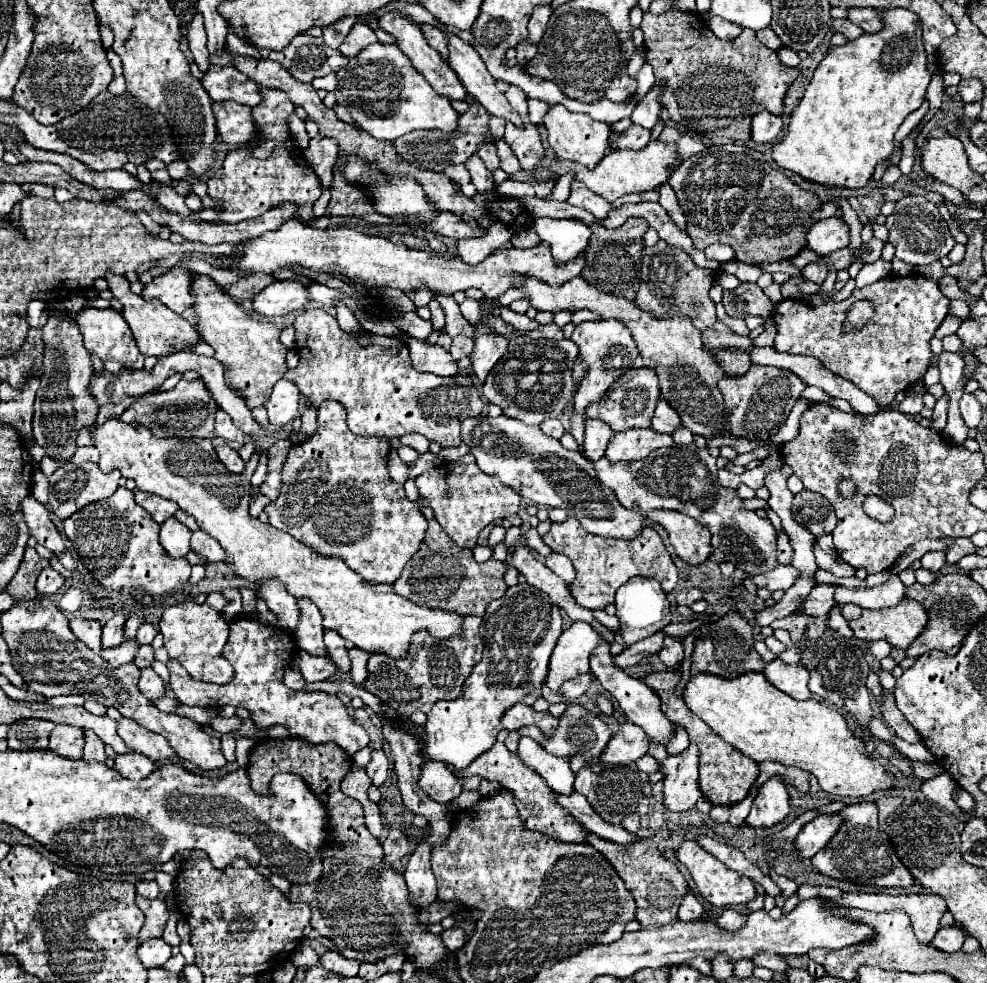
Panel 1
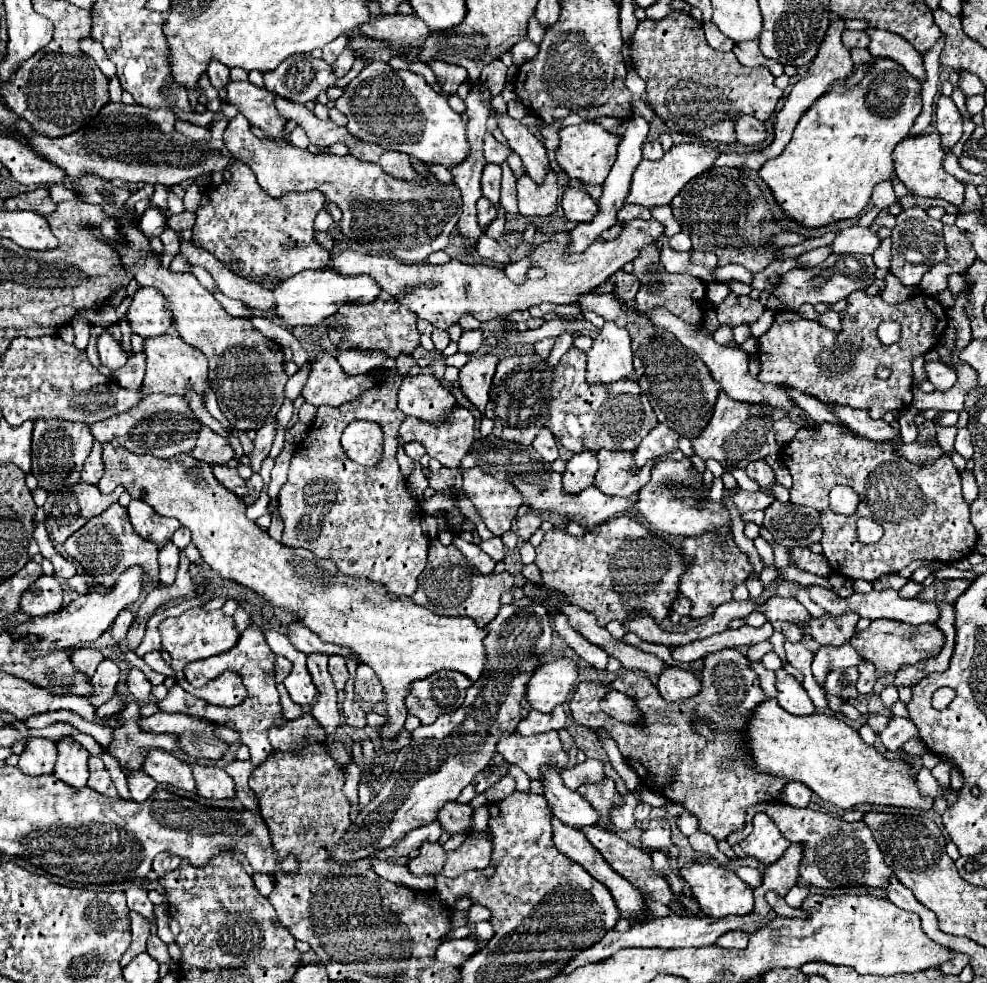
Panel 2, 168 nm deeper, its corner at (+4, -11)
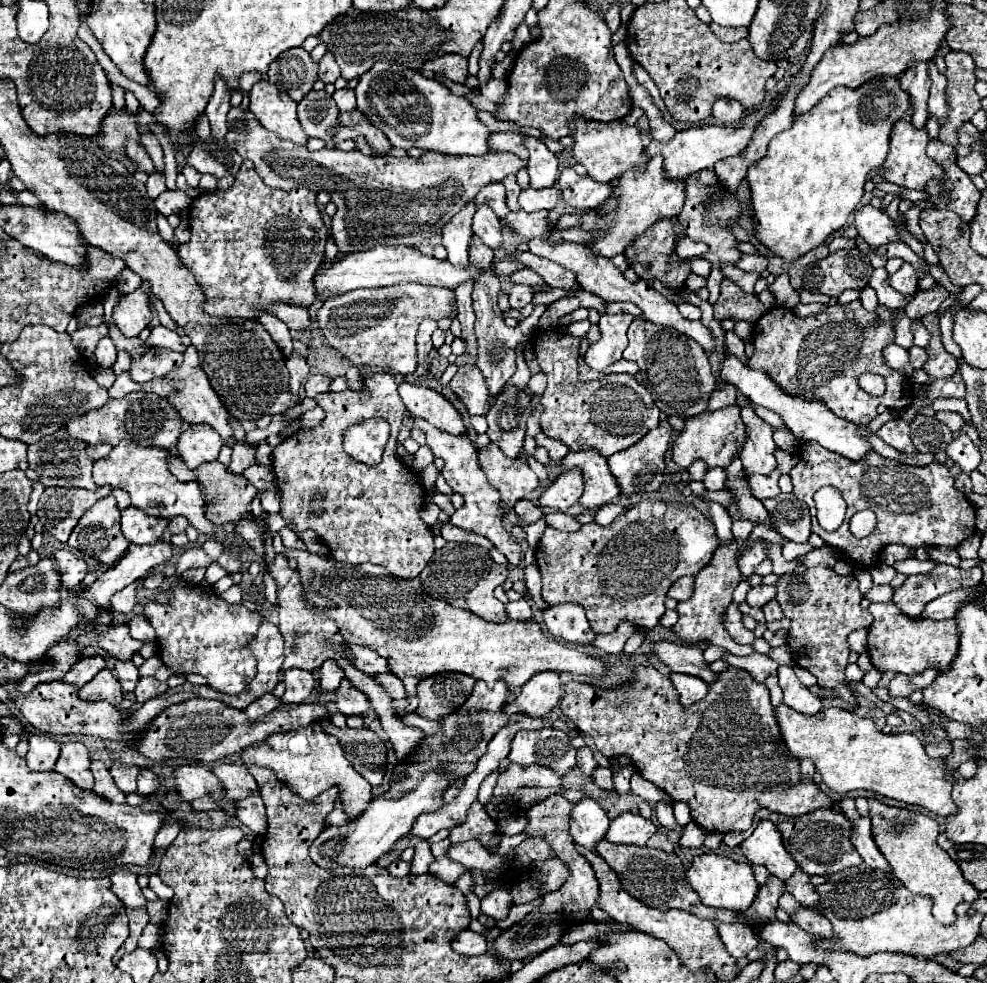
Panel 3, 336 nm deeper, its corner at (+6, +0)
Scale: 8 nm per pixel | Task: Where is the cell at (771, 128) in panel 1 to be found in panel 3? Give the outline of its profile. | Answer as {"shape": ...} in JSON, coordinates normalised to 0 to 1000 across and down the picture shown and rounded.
{"shape":[[[730,100],[722,106],[722,120],[728,124],[728,126],[747,126],[751,124],[755,116],[755,110],[751,106],[747,106],[745,102],[737,102],[737,100]]]}

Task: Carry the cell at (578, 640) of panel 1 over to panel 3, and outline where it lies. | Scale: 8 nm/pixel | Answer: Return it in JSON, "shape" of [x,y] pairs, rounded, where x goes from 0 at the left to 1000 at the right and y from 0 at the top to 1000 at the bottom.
{"shape":[[[546,684],[540,692],[534,692],[528,706],[510,718],[514,726],[530,724],[536,728],[552,728],[568,712],[568,686],[566,684]]]}

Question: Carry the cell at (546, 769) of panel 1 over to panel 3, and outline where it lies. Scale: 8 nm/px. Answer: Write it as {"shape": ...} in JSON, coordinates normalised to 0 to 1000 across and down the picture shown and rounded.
{"shape":[[[589,812],[581,820],[576,840],[581,855],[603,867],[603,857],[609,855],[617,842],[617,832],[603,814]]]}

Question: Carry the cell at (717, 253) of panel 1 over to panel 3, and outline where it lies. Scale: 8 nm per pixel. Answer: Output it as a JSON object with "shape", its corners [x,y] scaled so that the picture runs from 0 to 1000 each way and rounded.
{"shape":[[[690,242],[686,248],[686,258],[692,262],[700,262],[700,260],[712,260],[718,254],[716,248],[712,246],[702,246],[700,242]]]}

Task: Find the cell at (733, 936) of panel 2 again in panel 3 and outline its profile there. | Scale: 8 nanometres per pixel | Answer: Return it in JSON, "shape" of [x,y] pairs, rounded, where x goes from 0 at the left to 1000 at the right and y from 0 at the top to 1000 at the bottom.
{"shape":[[[743,938],[743,940],[728,940],[726,942],[728,952],[737,964],[737,968],[745,975],[757,973],[769,958],[769,954],[761,948],[759,942],[751,940],[751,938]]]}

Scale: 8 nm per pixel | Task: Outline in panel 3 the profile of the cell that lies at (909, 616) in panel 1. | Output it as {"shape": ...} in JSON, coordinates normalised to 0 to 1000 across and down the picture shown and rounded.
{"shape":[[[882,614],[880,623],[884,625],[884,635],[880,637],[880,653],[878,663],[882,667],[884,678],[891,684],[913,684],[927,686],[937,682],[939,678],[947,678],[949,682],[961,680],[961,673],[970,665],[972,647],[966,631],[925,631],[917,627],[907,614]]]}

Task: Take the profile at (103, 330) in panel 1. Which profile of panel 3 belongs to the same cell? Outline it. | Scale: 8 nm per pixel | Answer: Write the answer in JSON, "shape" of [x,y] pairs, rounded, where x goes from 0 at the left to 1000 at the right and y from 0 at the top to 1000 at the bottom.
{"shape":[[[110,342],[100,346],[100,350],[96,354],[96,364],[98,364],[98,370],[104,372],[104,374],[112,374],[117,370],[119,354],[117,354],[117,350],[114,350],[114,346]]]}

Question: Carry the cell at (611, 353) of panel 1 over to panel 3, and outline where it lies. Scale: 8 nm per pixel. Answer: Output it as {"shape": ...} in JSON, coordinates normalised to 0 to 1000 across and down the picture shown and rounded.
{"shape":[[[611,319],[607,326],[609,344],[601,348],[593,358],[593,368],[611,378],[615,372],[627,368],[631,364],[631,356],[635,354],[635,336],[641,328],[639,319]]]}

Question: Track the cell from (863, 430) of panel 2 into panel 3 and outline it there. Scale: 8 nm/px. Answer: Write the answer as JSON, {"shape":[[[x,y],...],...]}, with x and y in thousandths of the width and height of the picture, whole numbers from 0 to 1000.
{"shape":[[[913,425],[897,429],[897,431],[891,435],[889,444],[891,444],[893,448],[897,448],[899,452],[907,454],[907,456],[913,458],[913,460],[927,460],[927,454],[925,454],[925,450],[923,450],[923,446],[921,446],[921,431],[919,431],[917,427],[913,427]]]}

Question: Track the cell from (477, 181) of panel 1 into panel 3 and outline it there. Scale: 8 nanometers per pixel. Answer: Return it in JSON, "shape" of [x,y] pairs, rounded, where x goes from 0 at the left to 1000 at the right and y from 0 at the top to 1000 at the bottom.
{"shape":[[[487,210],[481,220],[479,220],[479,236],[495,250],[495,252],[506,252],[510,242],[508,242],[508,226],[502,220],[502,216],[495,210]]]}

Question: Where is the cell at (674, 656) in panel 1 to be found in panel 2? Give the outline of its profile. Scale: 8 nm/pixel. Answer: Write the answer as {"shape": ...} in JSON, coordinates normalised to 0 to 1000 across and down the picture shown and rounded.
{"shape":[[[676,679],[676,683],[672,683],[668,687],[666,701],[668,701],[670,709],[676,713],[692,713],[710,703],[710,693],[706,689],[702,689],[698,683],[692,683],[686,679]]]}

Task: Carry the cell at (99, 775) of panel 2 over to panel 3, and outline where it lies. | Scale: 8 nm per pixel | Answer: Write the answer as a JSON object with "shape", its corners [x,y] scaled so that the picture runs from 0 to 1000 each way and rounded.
{"shape":[[[92,773],[92,785],[96,789],[94,806],[98,806],[100,810],[104,810],[112,816],[127,816],[127,808],[119,802],[114,789],[110,787],[108,779],[102,773]]]}

